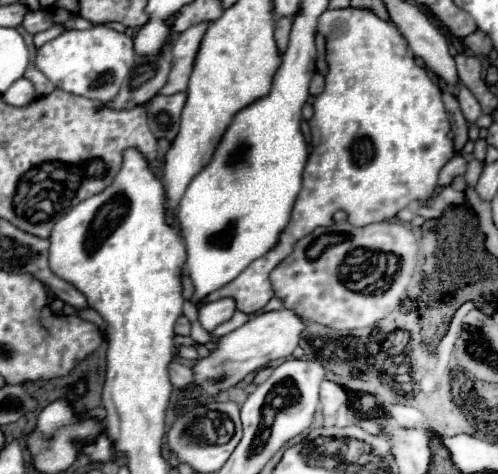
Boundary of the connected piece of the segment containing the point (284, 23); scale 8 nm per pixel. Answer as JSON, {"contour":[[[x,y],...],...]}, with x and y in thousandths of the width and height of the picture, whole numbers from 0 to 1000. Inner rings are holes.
{"contour":[[[566,34],[566,38],[554,46],[554,68],[550,68],[550,80],[554,80],[554,89],[558,89],[562,110],[570,110],[570,105],[574,105],[574,97],[578,97],[582,55],[586,55],[586,38],[574,38],[574,34]]]}

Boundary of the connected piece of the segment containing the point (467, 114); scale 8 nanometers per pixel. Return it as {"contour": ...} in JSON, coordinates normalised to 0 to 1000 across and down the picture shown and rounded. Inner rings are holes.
{"contour":[[[924,181],[924,190],[920,190],[920,215],[924,215],[928,241],[940,253],[940,262],[956,262],[960,249],[968,245],[968,232],[964,232],[960,211],[948,203],[948,194],[936,181]]]}

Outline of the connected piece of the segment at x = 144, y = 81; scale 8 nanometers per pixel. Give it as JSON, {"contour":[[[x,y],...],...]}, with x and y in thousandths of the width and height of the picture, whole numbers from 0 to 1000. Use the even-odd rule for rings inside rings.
{"contour":[[[329,114],[273,122],[261,156],[249,169],[249,186],[241,190],[241,203],[213,224],[233,232],[257,232],[297,215],[333,181],[341,148],[345,148],[345,131]]]}

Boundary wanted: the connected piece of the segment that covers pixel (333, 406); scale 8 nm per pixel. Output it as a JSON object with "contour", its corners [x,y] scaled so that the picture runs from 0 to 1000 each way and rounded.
{"contour":[[[651,802],[647,819],[643,819],[643,852],[647,852],[647,873],[651,878],[663,878],[663,873],[675,873],[675,865],[695,852],[699,840],[695,840],[695,819],[679,806],[667,806],[667,802]]]}

